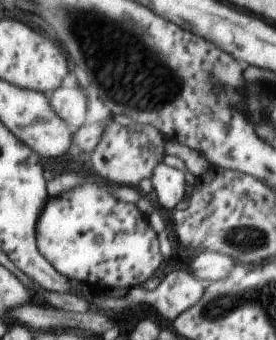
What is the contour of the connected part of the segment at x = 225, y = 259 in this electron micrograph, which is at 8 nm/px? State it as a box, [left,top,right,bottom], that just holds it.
[192,251,236,281]

